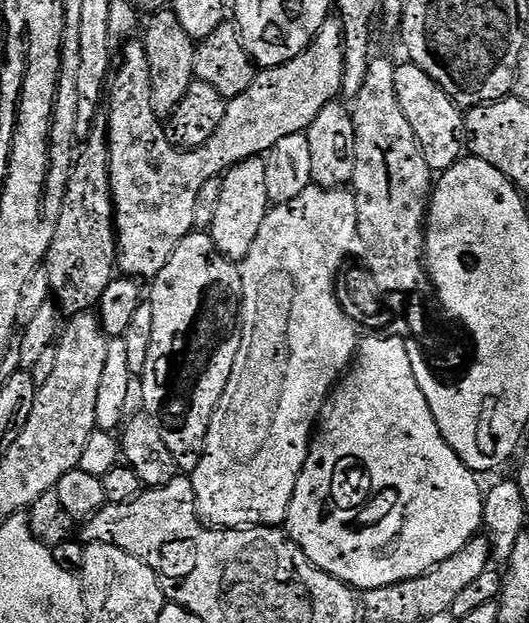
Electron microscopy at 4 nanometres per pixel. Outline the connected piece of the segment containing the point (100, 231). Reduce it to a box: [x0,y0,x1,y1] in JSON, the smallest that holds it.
[45,223,117,317]

